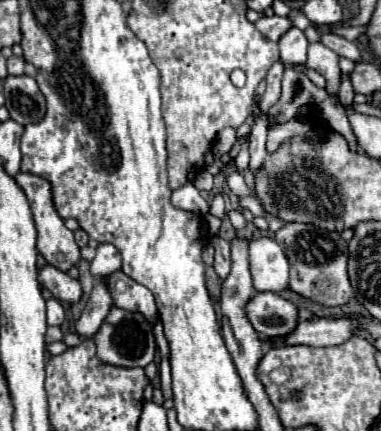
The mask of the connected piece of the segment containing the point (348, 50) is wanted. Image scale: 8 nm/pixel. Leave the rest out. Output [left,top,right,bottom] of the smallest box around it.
[315,27,361,61]

